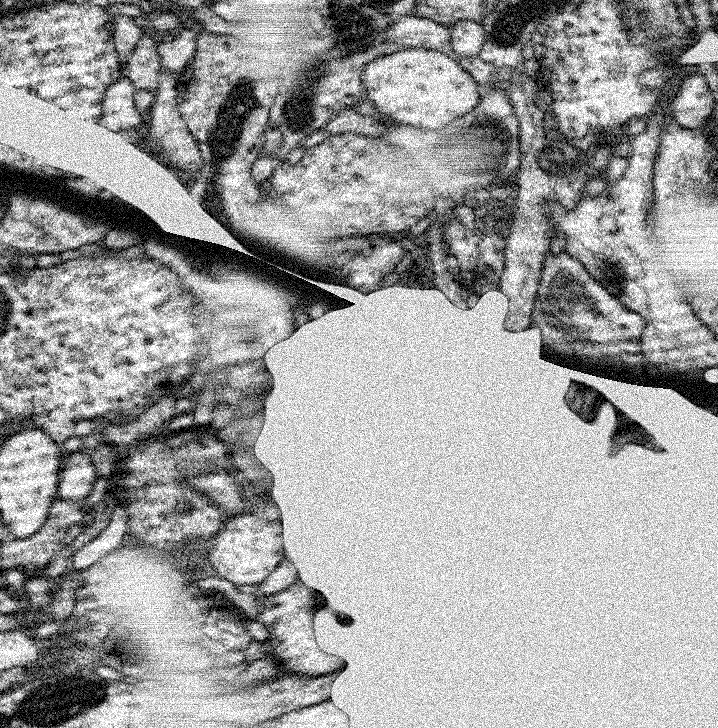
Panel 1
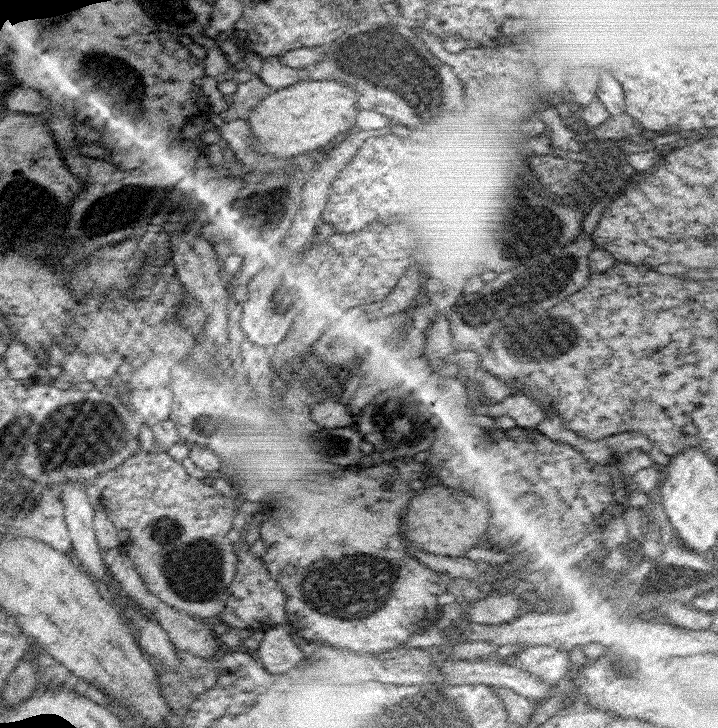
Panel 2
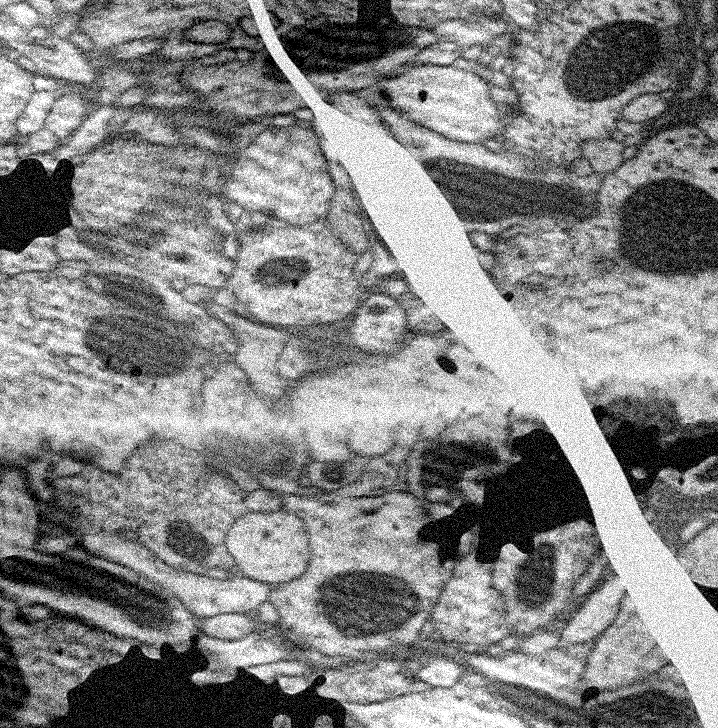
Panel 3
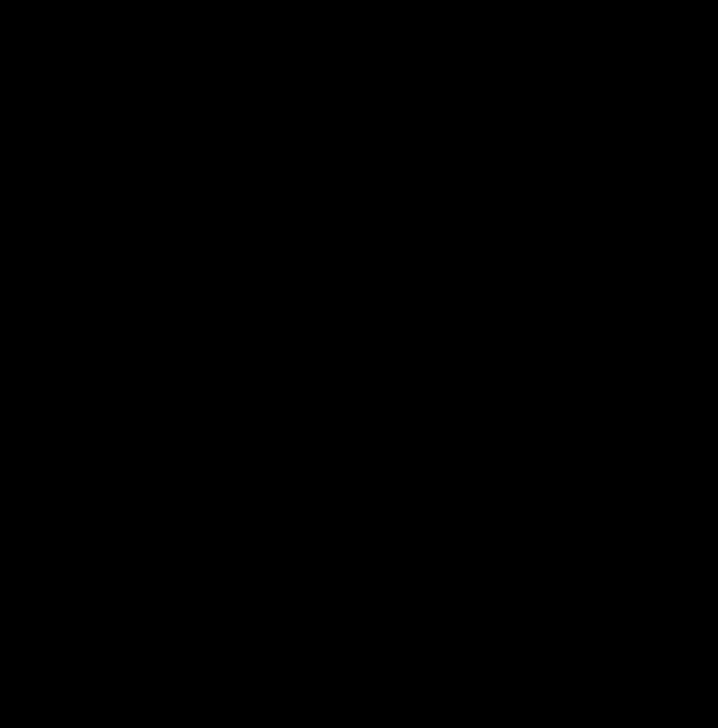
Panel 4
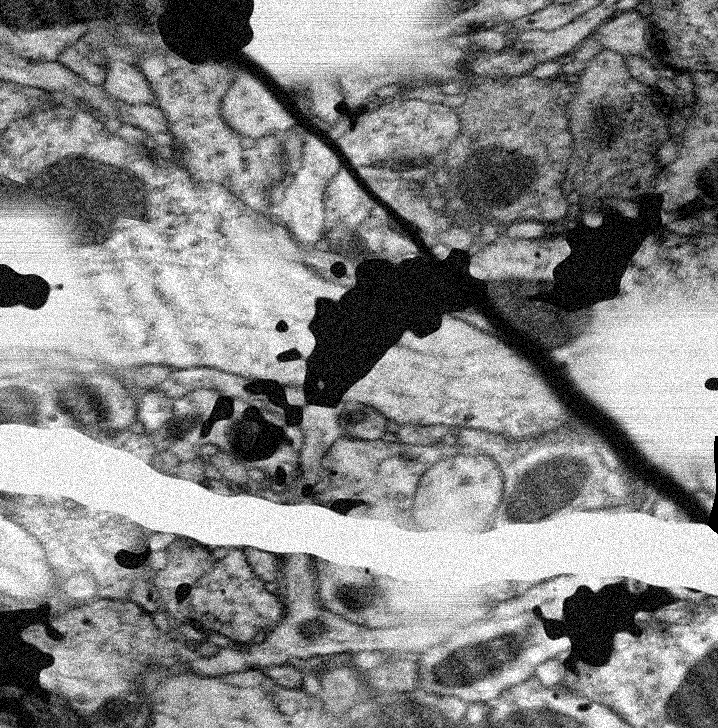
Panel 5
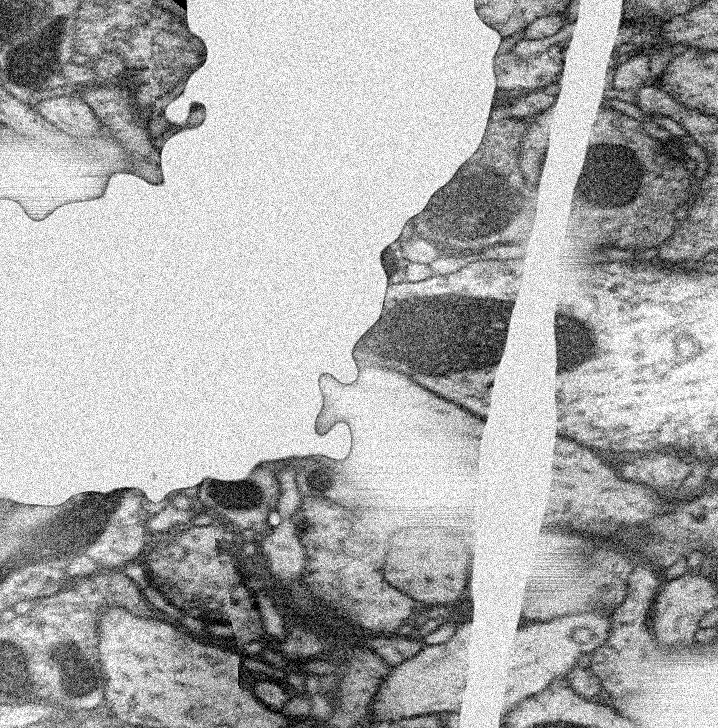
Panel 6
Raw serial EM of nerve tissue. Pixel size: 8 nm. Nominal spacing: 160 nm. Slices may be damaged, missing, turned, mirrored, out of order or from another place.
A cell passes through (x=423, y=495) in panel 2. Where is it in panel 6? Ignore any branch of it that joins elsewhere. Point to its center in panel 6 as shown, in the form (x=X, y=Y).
(x=428, y=565)

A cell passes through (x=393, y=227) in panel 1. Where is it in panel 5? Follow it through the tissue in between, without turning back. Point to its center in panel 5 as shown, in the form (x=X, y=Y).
(x=405, y=134)

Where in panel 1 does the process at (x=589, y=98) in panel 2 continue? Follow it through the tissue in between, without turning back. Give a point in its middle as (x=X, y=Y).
(x=144, y=68)

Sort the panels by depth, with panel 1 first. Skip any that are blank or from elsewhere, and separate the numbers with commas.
1, 2, 3, 5, 6

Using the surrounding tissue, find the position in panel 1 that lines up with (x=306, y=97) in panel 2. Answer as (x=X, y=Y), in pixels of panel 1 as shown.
(x=434, y=73)

